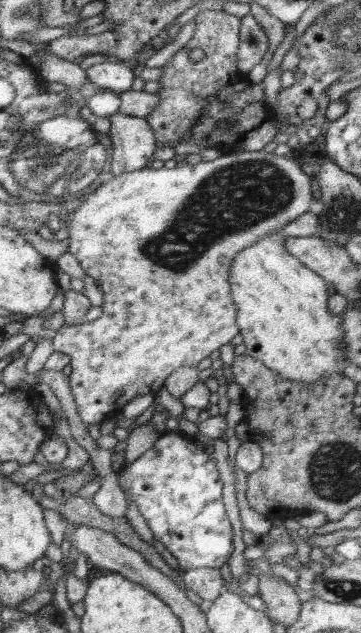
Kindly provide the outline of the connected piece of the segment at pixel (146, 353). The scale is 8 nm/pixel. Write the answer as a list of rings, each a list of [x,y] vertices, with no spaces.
[[[263,150],[223,154],[211,162],[202,161],[197,165],[187,164],[170,169],[166,167],[153,169],[152,166],[147,166],[141,170],[110,176],[93,193],[85,196],[85,200],[79,205],[79,208],[69,214],[71,218],[66,227],[67,233],[69,233],[68,252],[75,256],[86,274],[99,282],[103,291],[102,314],[96,321],[61,326],[51,342],[54,351],[67,354],[70,358],[69,366],[72,368],[72,372],[68,376],[70,387],[74,394],[77,412],[86,424],[86,429],[90,424],[104,421],[106,418],[115,418],[137,396],[145,396],[145,394],[154,396],[164,386],[166,378],[173,371],[189,368],[189,366],[197,367],[203,359],[209,357],[213,350],[221,348],[223,344],[227,344],[234,336],[237,336],[239,332],[236,323],[237,307],[233,302],[228,281],[230,266],[236,254],[246,246],[255,244],[265,235],[281,234],[289,222],[293,222],[295,218],[299,218],[309,211],[312,200],[311,179],[301,169],[299,160],[293,160],[288,155],[268,154]]]

